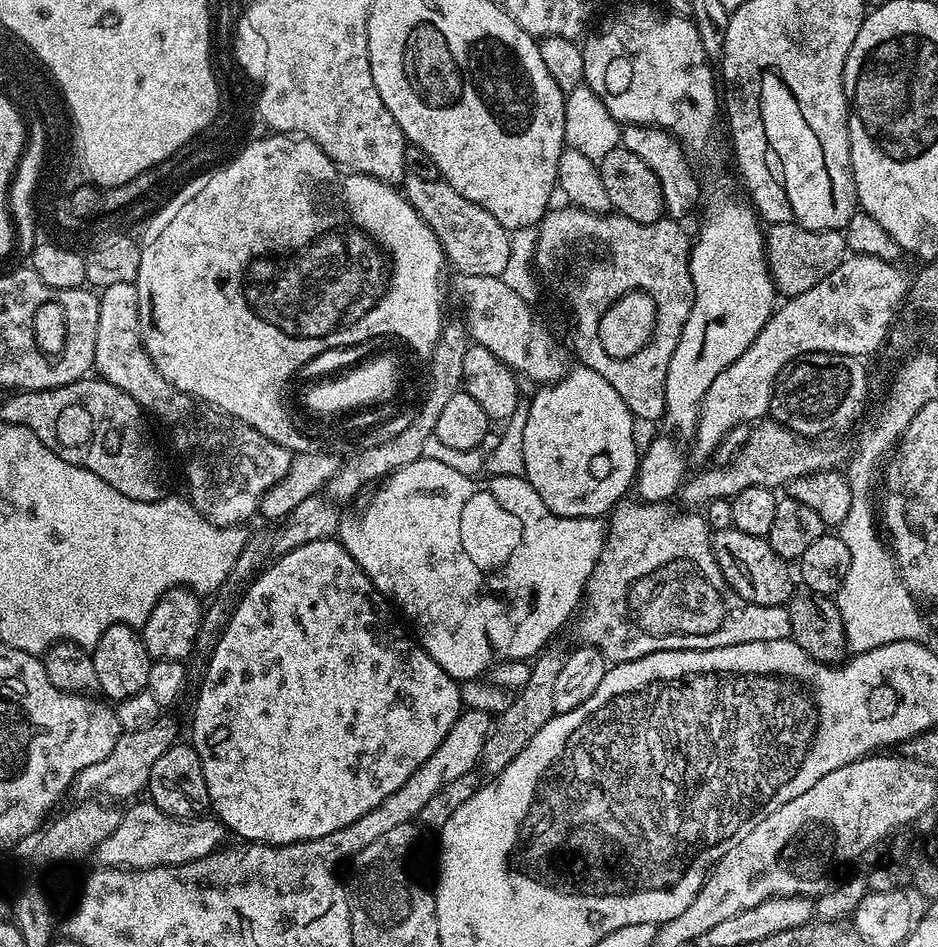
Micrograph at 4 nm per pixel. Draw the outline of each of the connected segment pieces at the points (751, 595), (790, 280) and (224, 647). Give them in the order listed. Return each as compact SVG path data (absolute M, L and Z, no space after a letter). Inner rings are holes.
M730 527L712 532L712 553L726 578L726 582L742 598L758 606L784 606L792 598L794 576L788 573L789 561L782 559L769 546L767 539ZM793 580L793 584L792 584Z
M768 224L764 233L764 246L776 282L776 291L787 298L806 294L810 286L818 286L830 270L834 270L849 255L843 231L806 230L797 224Z
M339 539L306 542L306 546L298 546L275 558L276 561L273 559L243 589L242 595L235 601L226 630L220 633L220 641L216 643L212 655L207 657L208 669L204 672L204 681L196 696L196 709L192 712L190 743L202 762L208 802L215 819L231 835L233 832L241 836L241 841L279 846L326 838L328 834L358 822L362 814L370 814L370 810L397 792L406 778L410 778L410 774L414 774L414 770L418 770L418 766L422 766L426 758L430 758L430 754L442 746L442 738L450 734L454 722L460 716L462 705L460 684L450 678L450 674L446 674L446 670L442 670L442 666L438 666L430 654L426 654L426 650L413 639L410 632L408 637L407 630L396 621L397 613L393 605L374 587L358 562L350 558Z

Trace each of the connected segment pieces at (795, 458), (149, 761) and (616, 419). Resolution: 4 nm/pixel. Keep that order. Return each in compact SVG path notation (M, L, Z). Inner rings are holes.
M764 418L752 428L746 446L729 462L719 466L711 466L696 477L685 479L679 493L679 499L684 499L688 506L700 504L707 506L715 500L726 500L736 496L750 486L762 486L773 490L783 489L794 478L802 478L806 474L823 472L831 469L836 460L832 452L823 448L823 443L790 430L777 420Z
M168 714L161 715L160 719L153 722L150 726L146 726L146 730L134 730L133 732L121 731L120 737L118 738L118 742L114 742L114 750L110 750L110 754L106 754L106 758L102 758L102 762L94 762L94 766L86 766L86 770L82 770L82 774L78 774L75 780L72 781L72 787L70 789L71 795L76 795L75 798L77 801L83 802L85 800L96 798L103 798L108 802L120 802L116 800L128 800L131 801L133 798L131 796L136 796L145 791L148 787L148 779L150 778L150 770L154 770L154 762L158 762L158 758L162 758L162 754L166 754L166 750L170 750L170 746L174 743L177 743L178 736L176 736L176 724L174 721L168 717Z
M587 366L579 367L569 367L556 383L536 388L536 397L528 404L526 430L522 430L524 476L554 514L600 518L611 513L629 495L636 479L638 453L632 429L634 417L626 402L622 402L618 390L614 390L602 374Z

